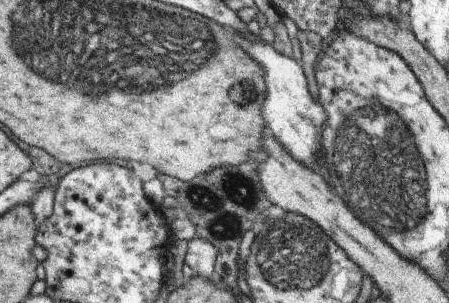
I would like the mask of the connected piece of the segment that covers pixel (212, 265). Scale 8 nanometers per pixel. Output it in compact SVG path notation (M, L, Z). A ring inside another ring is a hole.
M196 236L189 242L186 261L194 270L194 275L200 274L217 281L218 247L214 242Z

